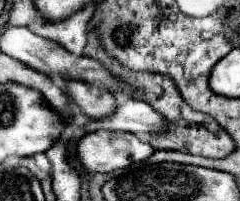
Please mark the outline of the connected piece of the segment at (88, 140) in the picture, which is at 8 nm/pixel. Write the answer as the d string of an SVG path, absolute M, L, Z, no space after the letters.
M97 130L89 132L79 140L77 156L79 162L89 172L113 172L117 168L127 168L135 162L147 160L155 148L149 142L139 140L131 132Z

